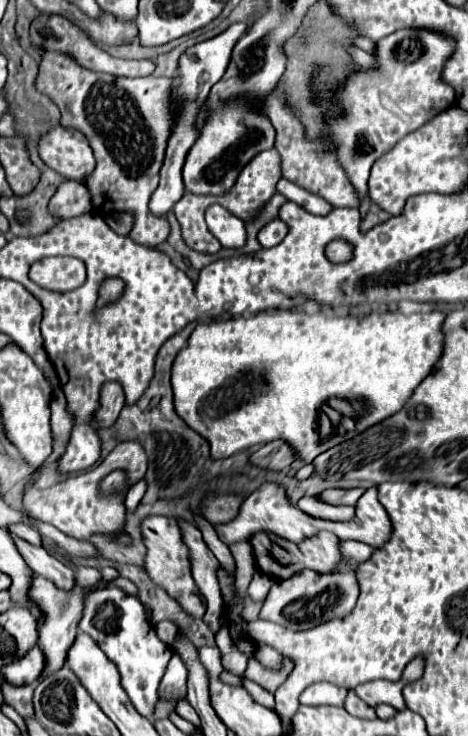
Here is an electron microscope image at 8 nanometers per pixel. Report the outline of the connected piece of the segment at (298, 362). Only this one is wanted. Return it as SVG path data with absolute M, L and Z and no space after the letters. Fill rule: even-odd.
M275 309L275 311L263 311L251 317L231 317L227 321L207 321L207 323L199 323L193 331L193 335L189 337L189 343L185 349L179 351L179 357L175 359L173 365L173 375L171 375L171 383L173 383L173 393L175 393L175 409L179 413L179 417L183 417L187 421L187 425L191 425L191 429L195 429L197 433L203 433L203 437L207 437L207 441L211 443L211 457L213 459L223 459L223 457L231 457L233 453L239 453L241 449L249 449L261 441L273 441L273 439L287 439L291 441L291 445L295 445L295 451L299 453L299 459L311 463L317 455L321 455L323 451L355 437L357 433L363 433L365 429L373 427L375 423L381 423L383 419L391 417L395 411L401 411L403 405L409 401L409 397L413 395L413 389L433 371L435 363L441 359L443 355L443 321L445 321L445 313L443 311L429 311L429 313L413 313L413 315L403 315L397 309L389 309L385 313L377 313L371 311L367 313L363 319L357 315L345 315L345 317L337 317L337 315L325 315L323 309L317 313L305 313L305 311L291 311L291 309ZM329 399L329 407L335 409L333 405L345 405L345 417L337 415L335 411L329 413L329 431L321 431L319 427L319 413L323 403Z

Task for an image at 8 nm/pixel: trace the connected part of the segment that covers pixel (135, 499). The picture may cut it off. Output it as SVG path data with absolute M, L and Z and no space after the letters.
M141 479L139 483L135 483L135 485L129 489L129 493L127 493L127 497L125 497L125 507L133 511L133 509L139 505L141 497L145 495L145 491L147 491L147 481Z

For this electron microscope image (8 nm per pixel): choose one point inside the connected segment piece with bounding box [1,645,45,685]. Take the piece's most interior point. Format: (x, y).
(29, 669)

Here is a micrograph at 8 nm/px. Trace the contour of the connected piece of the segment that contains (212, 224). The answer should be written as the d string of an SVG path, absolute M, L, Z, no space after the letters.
M211 205L205 213L209 231L219 239L219 243L227 249L241 249L247 243L245 223L229 213L221 205Z

